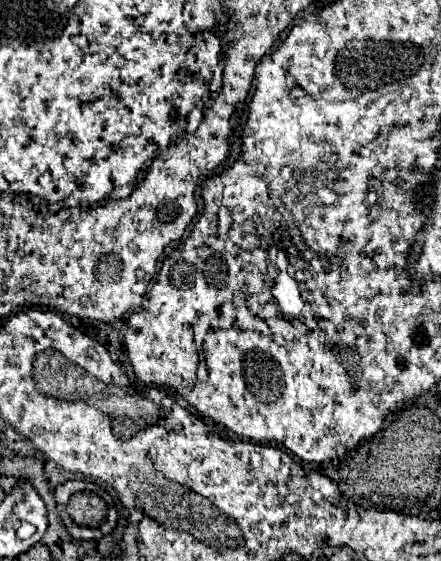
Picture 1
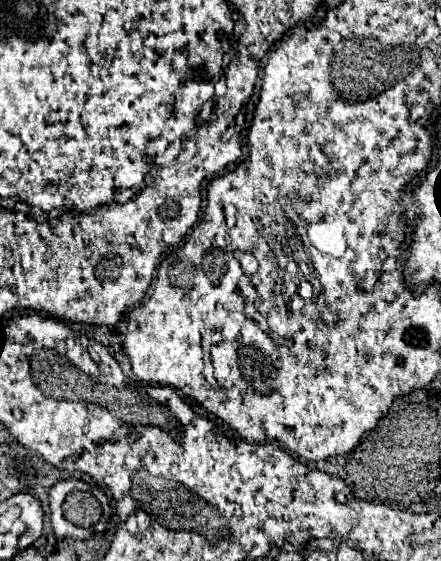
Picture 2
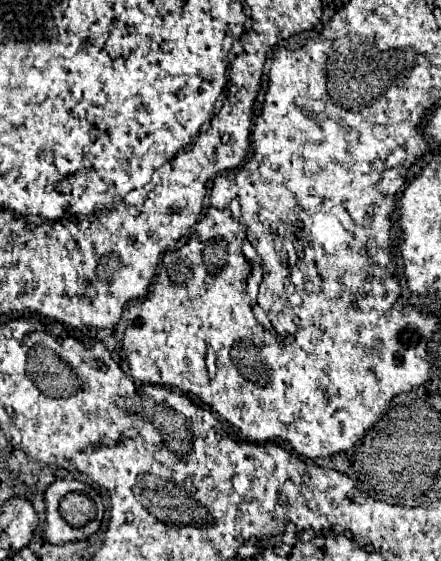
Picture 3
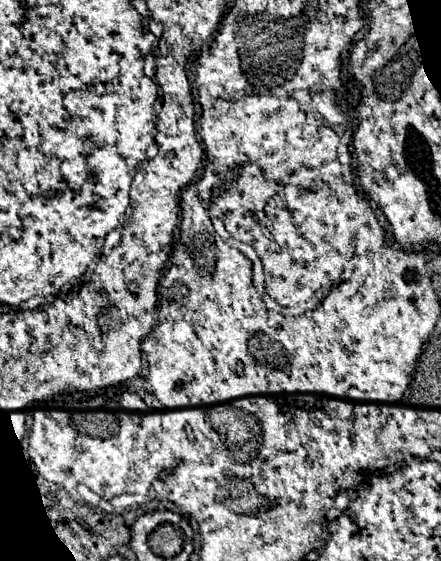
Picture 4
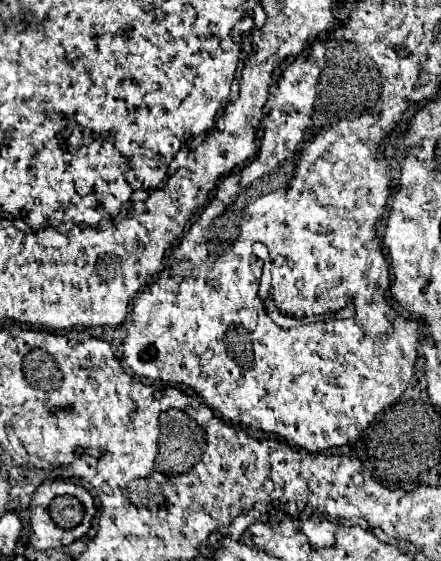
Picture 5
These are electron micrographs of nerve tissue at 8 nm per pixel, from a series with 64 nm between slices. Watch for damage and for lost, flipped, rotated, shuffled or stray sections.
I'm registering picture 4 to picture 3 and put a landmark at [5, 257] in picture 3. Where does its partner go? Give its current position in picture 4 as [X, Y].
[10, 347]

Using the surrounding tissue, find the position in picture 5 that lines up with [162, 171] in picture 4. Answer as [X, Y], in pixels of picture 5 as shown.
[208, 152]

